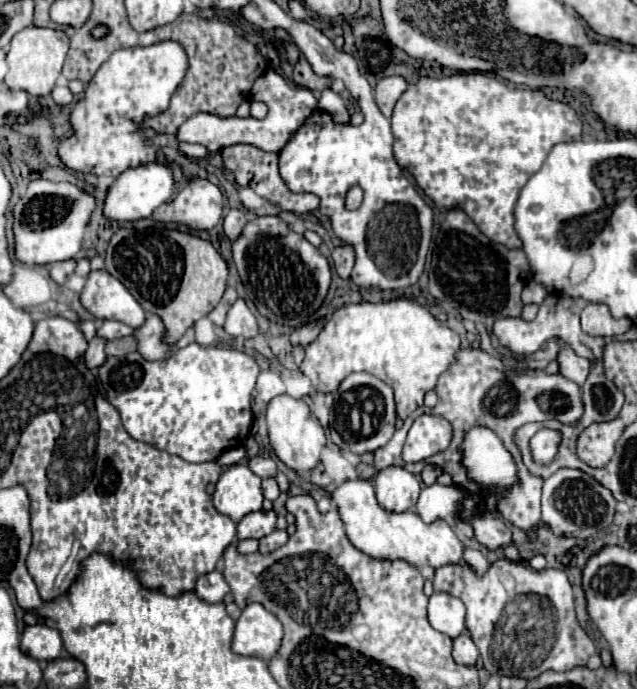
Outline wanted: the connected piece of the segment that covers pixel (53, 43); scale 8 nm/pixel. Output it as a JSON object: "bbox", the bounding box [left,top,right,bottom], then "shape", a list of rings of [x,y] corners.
{"bbox":[5,26,69,98],"shape":[[[29,26],[21,32],[17,32],[11,40],[11,48],[7,52],[7,64],[9,72],[5,76],[5,84],[11,90],[23,90],[29,96],[41,98],[51,94],[61,68],[63,60],[69,50],[69,38],[63,30],[51,30],[51,28],[39,28],[39,26]]]}

